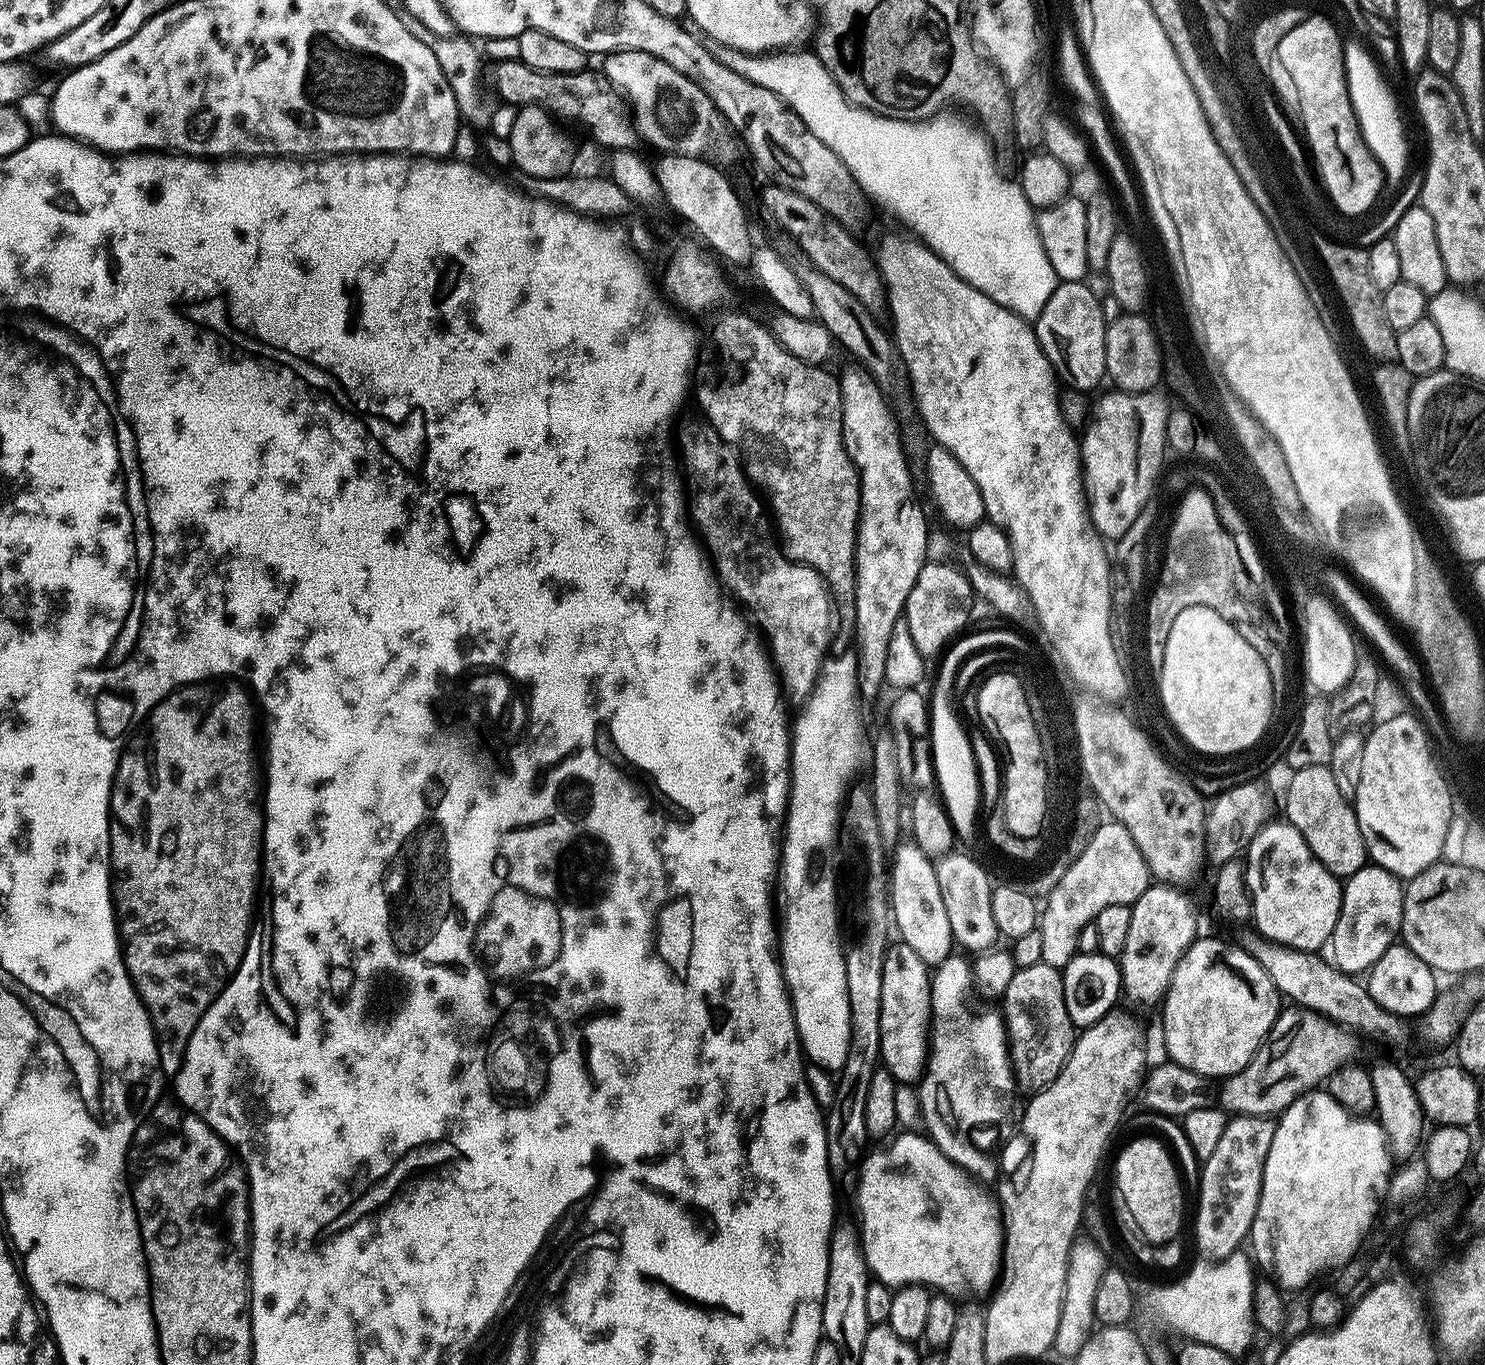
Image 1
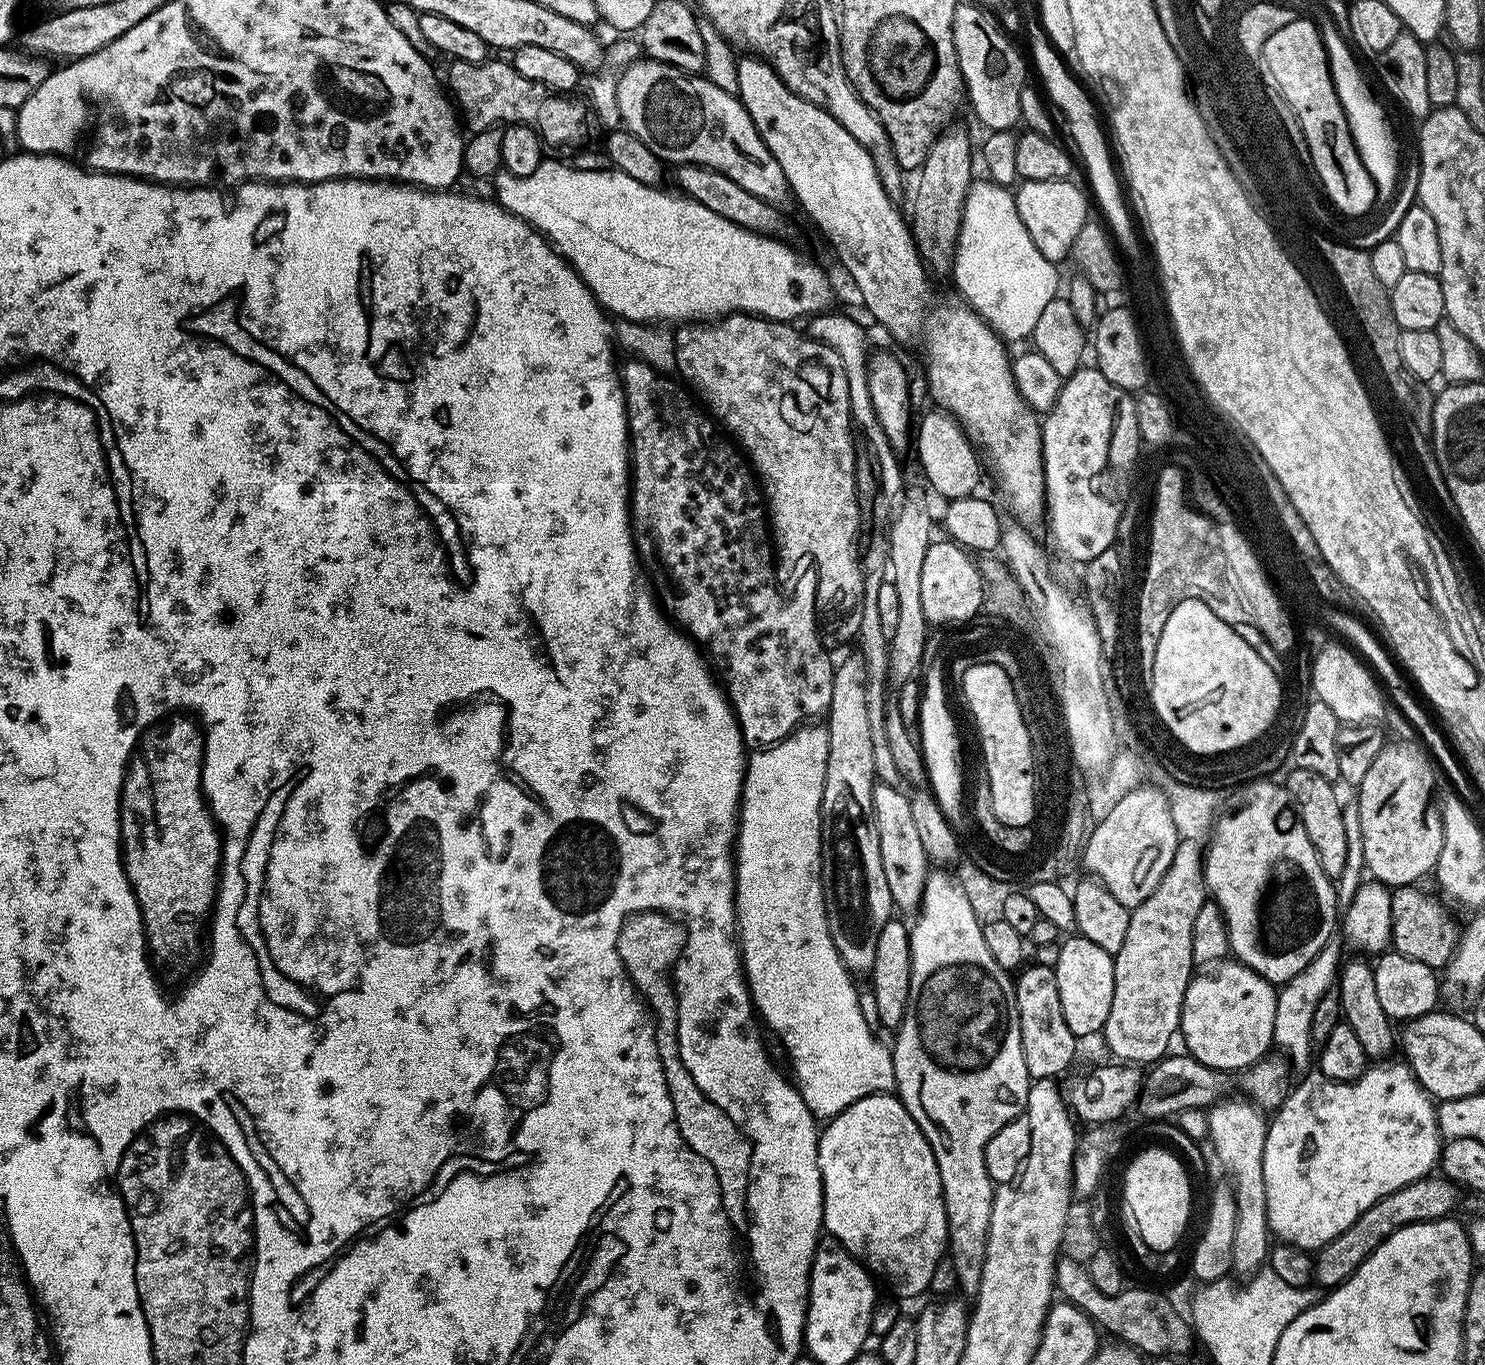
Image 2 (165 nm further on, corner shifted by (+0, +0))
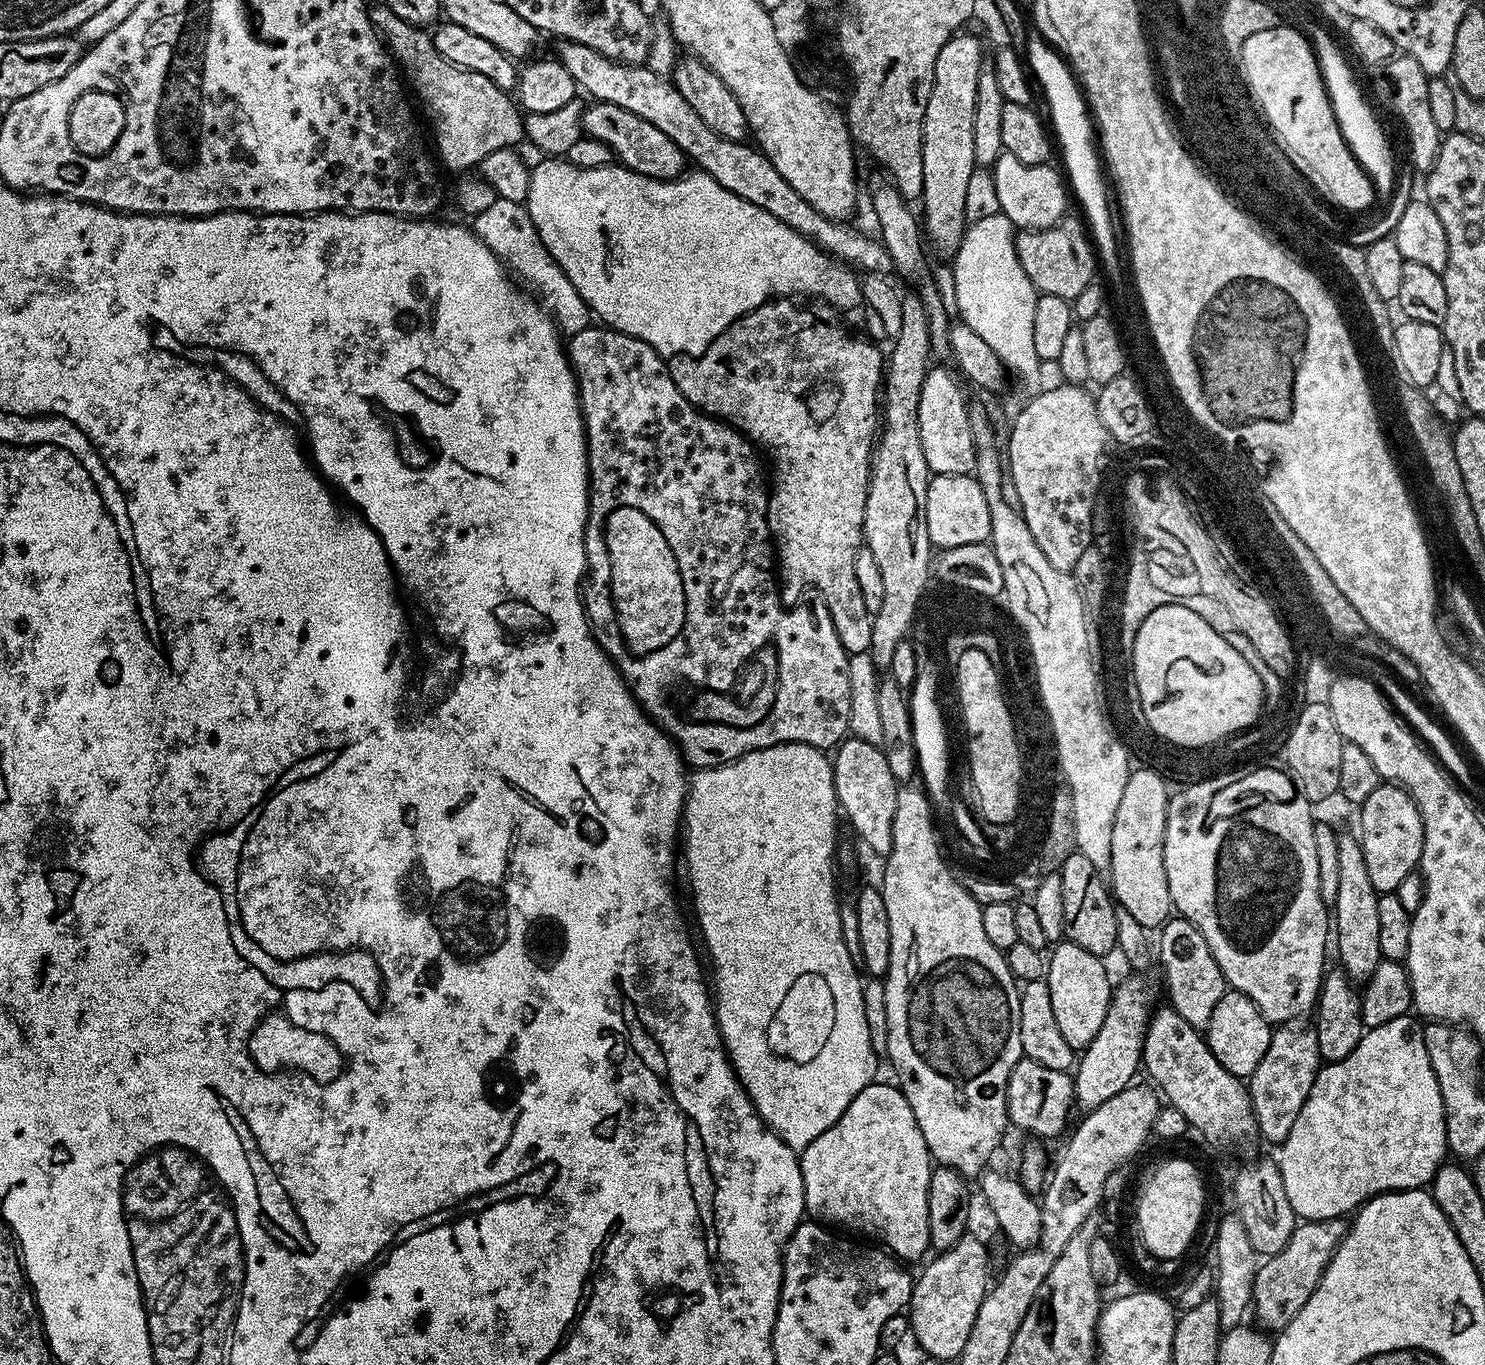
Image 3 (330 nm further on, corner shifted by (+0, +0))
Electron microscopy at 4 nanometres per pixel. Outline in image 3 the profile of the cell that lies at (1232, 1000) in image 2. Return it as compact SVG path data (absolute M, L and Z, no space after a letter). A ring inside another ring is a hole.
M1235 990L1225 991L1224 996L1214 1006L1214 1014L1210 1014L1210 1022L1206 1029L1208 1046L1218 1060L1230 1074L1247 1078L1262 1062L1262 1054L1270 1046L1270 1038L1274 1031L1273 1025L1258 1010L1258 1006L1248 996Z

